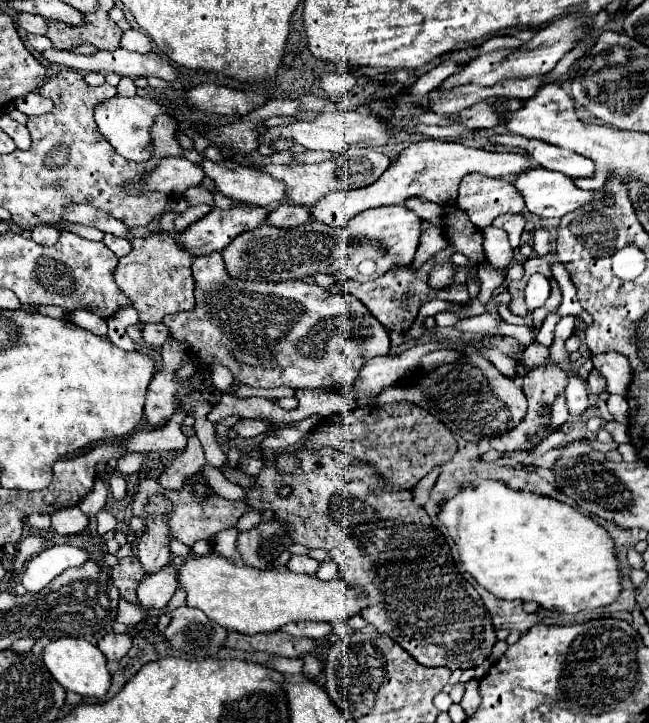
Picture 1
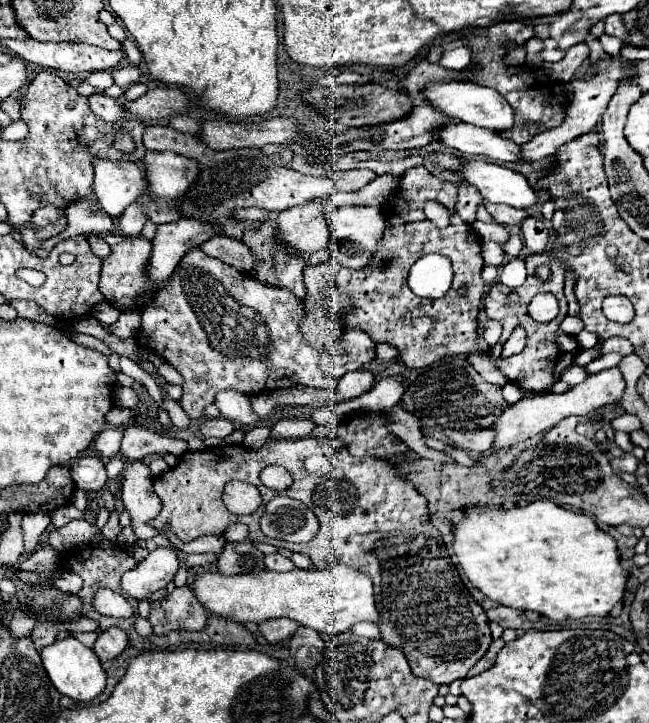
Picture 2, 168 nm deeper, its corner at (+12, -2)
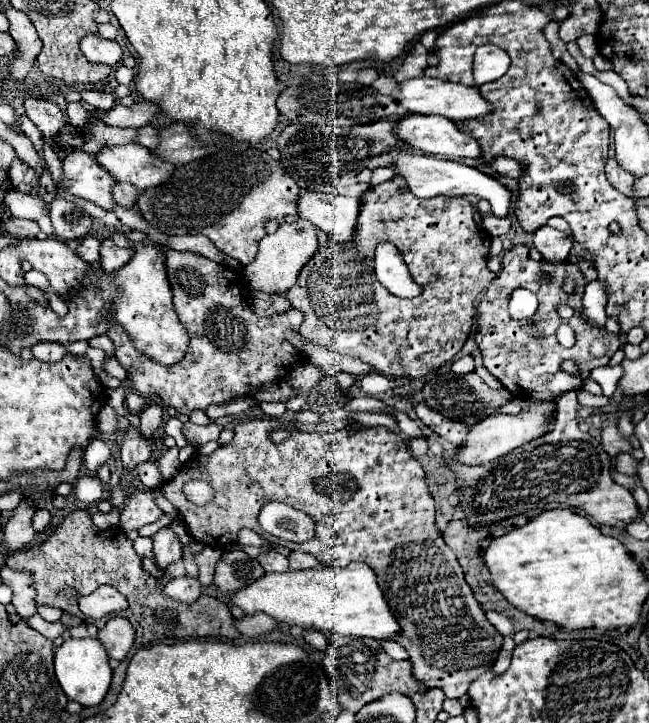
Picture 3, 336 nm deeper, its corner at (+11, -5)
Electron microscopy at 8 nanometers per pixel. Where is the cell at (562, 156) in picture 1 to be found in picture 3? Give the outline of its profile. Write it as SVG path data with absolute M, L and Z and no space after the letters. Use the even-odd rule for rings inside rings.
M407 114L393 130L409 148L421 150L437 158L479 158L479 142L471 134L457 130L449 118L425 118L423 114Z

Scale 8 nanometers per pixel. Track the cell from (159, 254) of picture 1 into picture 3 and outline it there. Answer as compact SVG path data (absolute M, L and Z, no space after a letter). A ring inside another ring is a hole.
M109 238L101 242L101 260L99 260L99 264L105 272L119 270L121 266L125 266L131 260L131 256L133 256L131 248L119 248Z

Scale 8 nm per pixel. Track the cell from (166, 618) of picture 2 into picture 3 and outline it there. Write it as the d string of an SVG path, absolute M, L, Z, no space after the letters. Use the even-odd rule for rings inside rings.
M177 576L165 584L165 594L179 602L191 604L201 596L201 584L193 576Z

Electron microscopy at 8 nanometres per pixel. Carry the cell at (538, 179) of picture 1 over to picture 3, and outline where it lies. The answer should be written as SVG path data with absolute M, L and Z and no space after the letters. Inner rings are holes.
M401 152L393 158L393 166L397 170L399 176L405 178L411 194L415 194L417 198L433 198L433 196L469 196L475 194L479 198L485 198L491 208L493 214L497 218L505 218L509 204L511 204L511 194L509 190L499 184L495 178L479 172L477 168L453 162L453 160L441 160L441 158L431 158L425 154L411 154L411 152Z

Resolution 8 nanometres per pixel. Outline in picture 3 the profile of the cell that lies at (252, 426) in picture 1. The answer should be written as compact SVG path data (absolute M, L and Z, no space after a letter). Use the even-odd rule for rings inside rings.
M193 422L183 424L183 436L193 446L203 446L203 444L207 444L211 440L217 440L221 430L223 428L219 424L215 424L215 422L209 422L207 426L197 426Z

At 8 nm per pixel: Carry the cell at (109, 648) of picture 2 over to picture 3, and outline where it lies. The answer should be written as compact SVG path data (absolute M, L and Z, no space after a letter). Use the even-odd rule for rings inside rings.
M111 618L101 630L99 640L103 642L109 658L123 660L133 646L135 630L127 618Z

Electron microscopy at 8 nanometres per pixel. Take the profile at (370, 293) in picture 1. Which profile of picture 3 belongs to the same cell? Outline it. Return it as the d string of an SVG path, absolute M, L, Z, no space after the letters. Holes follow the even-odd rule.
M395 178L391 182L369 188L361 198L357 232L353 238L349 242L333 242L333 238L329 238L325 246L319 246L317 254L301 268L295 286L285 294L285 298L293 308L305 314L305 322L301 324L299 332L309 342L359 358L385 376L423 378L439 366L447 364L469 338L477 300L495 280L495 272L487 268L491 236L477 226L473 218L473 206L467 198L437 196L421 200L415 198L409 190L401 192L401 184L403 178ZM422 230L425 230L423 234ZM383 240L393 242L399 248L413 280L425 288L419 296L419 302L397 298L383 284L379 284L373 270L373 256L377 244ZM345 256L357 258L345 262Z

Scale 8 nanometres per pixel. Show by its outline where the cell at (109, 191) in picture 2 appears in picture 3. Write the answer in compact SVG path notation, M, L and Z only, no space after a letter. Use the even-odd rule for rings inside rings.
M71 150L63 160L63 176L59 180L57 194L59 188L65 186L69 194L111 210L115 206L115 200L111 196L113 182L115 180L109 176L109 172L97 166L93 156L81 150Z

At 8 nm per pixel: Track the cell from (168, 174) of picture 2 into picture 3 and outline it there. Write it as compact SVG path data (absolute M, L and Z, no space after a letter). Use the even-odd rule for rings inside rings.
M139 144L107 146L95 154L95 160L115 180L131 182L139 190L159 186L173 174L173 164L155 158Z

